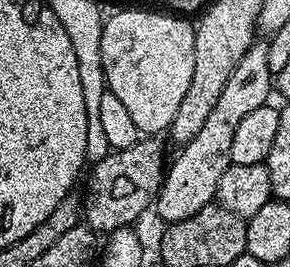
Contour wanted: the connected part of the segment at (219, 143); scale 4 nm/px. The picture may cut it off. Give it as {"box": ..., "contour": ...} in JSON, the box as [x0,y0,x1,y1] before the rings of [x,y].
{"box":[152,42,272,224],"contour":[[[255,42],[250,45],[244,58],[240,58],[236,70],[232,70],[232,78],[224,82],[220,102],[216,102],[212,114],[208,114],[204,126],[200,126],[196,138],[181,145],[179,152],[182,153],[171,164],[169,161],[162,177],[162,186],[152,205],[153,211],[158,211],[162,222],[175,224],[184,218],[192,218],[196,210],[204,210],[204,206],[215,203],[220,174],[224,174],[224,170],[228,170],[230,165],[230,151],[236,126],[240,126],[240,121],[247,114],[252,114],[252,110],[267,103],[269,96],[266,95],[269,92],[272,92],[272,74],[268,70],[268,50],[265,43]]]}

